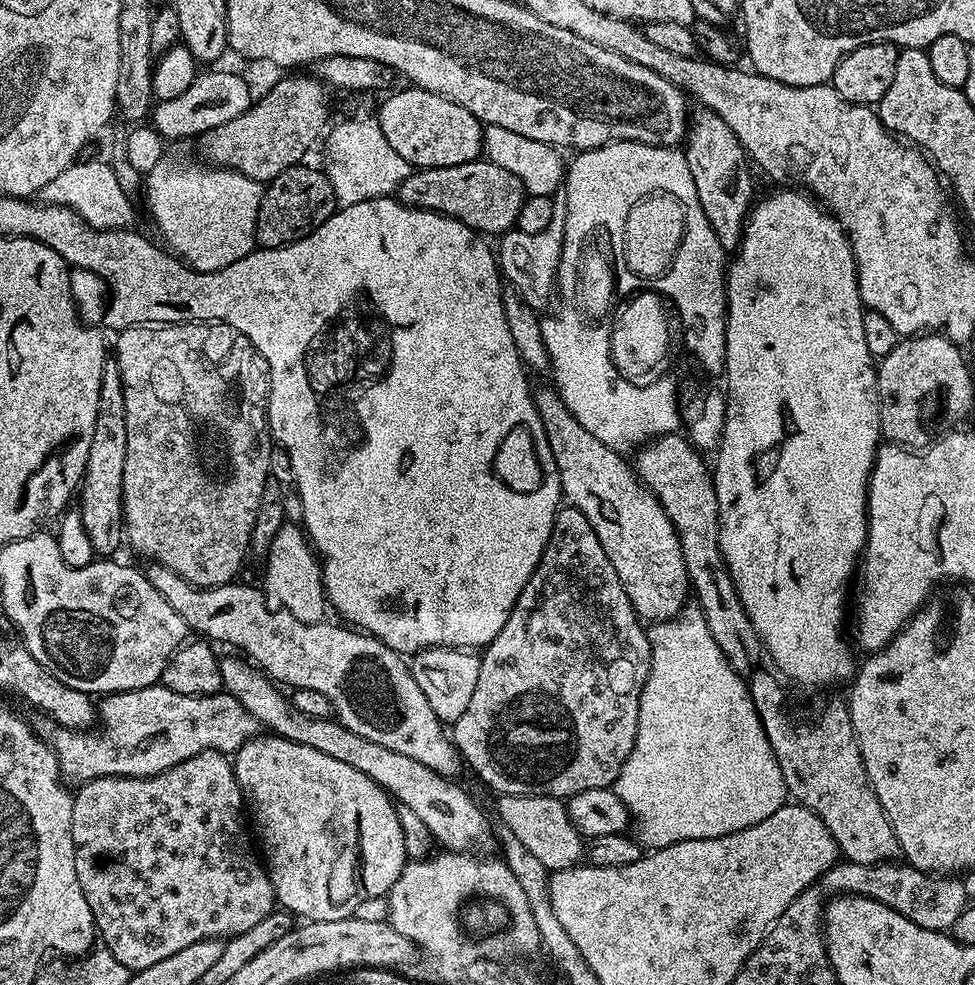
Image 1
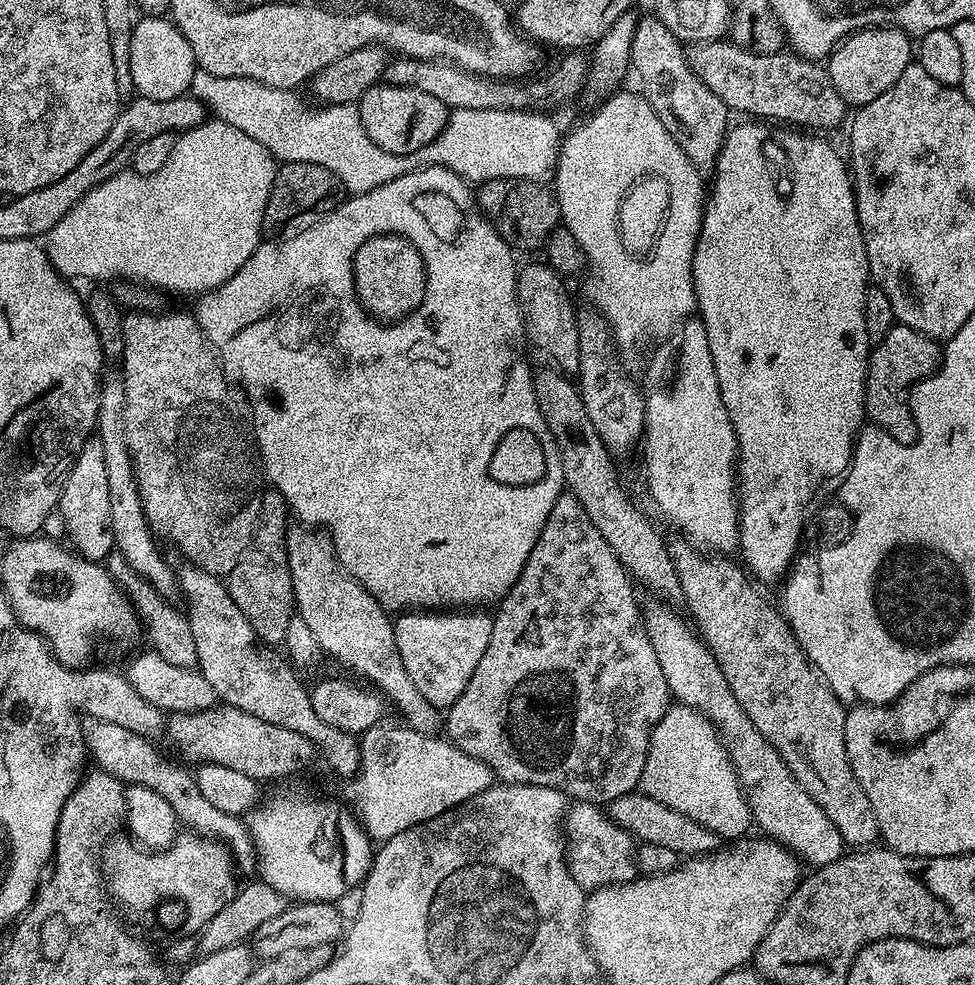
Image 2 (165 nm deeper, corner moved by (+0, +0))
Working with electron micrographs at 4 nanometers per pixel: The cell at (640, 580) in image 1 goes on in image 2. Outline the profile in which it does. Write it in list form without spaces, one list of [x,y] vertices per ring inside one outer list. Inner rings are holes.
[[[656,598],[649,601],[642,608],[644,629],[650,638],[650,646],[654,646],[658,666],[662,666],[671,699],[701,712],[716,728],[740,779],[755,827],[760,827],[765,837],[789,848],[805,865],[812,864],[808,866],[829,864],[845,855],[846,845],[842,834],[838,834],[838,826],[834,826],[826,816],[826,810],[822,810],[822,806],[802,790],[798,778],[790,774],[790,766],[782,762],[778,750],[774,750],[774,746],[762,738],[758,726],[746,718],[746,710],[738,706],[738,698],[734,698],[726,674],[722,674],[714,654],[693,631],[689,621],[683,615],[680,617],[671,612],[664,605],[667,603]]]

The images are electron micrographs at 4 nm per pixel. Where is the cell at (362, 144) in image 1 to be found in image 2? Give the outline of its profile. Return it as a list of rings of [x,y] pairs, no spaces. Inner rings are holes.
[[[199,70],[194,74],[190,92],[197,100],[203,102],[205,109],[207,109],[213,117],[225,120],[227,124],[234,126],[234,130],[242,130],[242,134],[250,134],[250,138],[254,138],[254,142],[262,142],[262,146],[266,146],[266,150],[271,156],[275,156],[277,161],[314,162],[318,166],[326,166],[326,170],[330,170],[340,180],[340,184],[343,186],[345,193],[354,196],[357,196],[358,194],[366,194],[370,190],[378,190],[378,186],[382,186],[386,182],[394,182],[394,178],[402,178],[402,174],[410,174],[414,170],[428,168],[432,164],[437,164],[443,168],[454,170],[454,174],[458,174],[464,180],[469,181],[476,186],[490,180],[497,180],[498,178],[532,180],[536,184],[547,185],[556,175],[556,160],[560,156],[562,131],[560,132],[559,126],[556,125],[550,117],[544,116],[548,114],[545,114],[540,110],[525,110],[523,108],[515,108],[514,110],[470,110],[469,108],[453,108],[449,111],[448,121],[442,130],[442,134],[438,134],[438,138],[434,138],[434,142],[430,142],[430,146],[422,146],[422,150],[414,150],[414,154],[390,154],[386,150],[382,150],[382,146],[378,146],[374,142],[374,138],[370,138],[370,134],[366,134],[366,130],[362,126],[359,107],[357,107],[356,104],[325,104],[317,107],[317,112],[311,112],[311,110],[308,109],[298,97],[296,97],[297,93],[295,91],[275,88],[274,86],[266,86],[262,82],[251,80],[250,78],[222,78],[218,74],[210,74],[209,72],[202,72]]]

